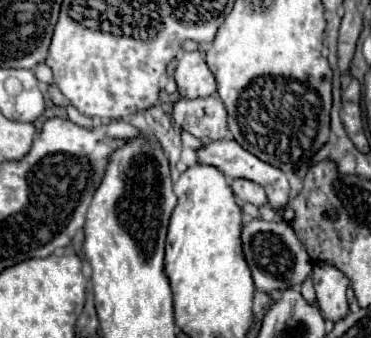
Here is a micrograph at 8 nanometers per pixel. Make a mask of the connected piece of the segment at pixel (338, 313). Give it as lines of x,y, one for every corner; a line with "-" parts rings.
317,262
313,266
311,278
317,292
317,306
323,318
329,318
333,322
345,318
349,312
349,304
345,298
345,290
349,286
347,276
329,262

